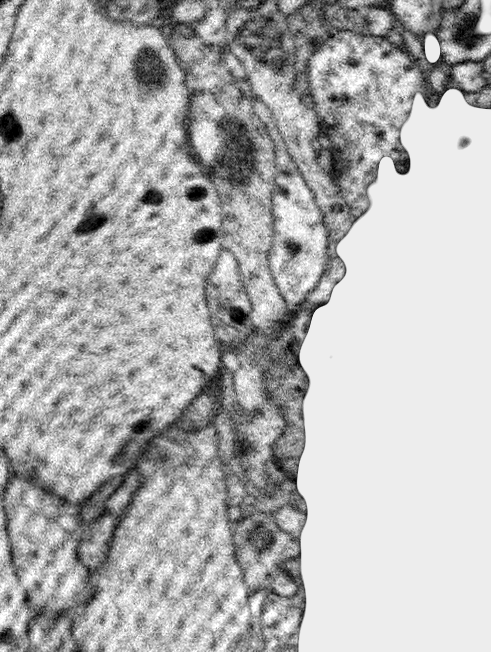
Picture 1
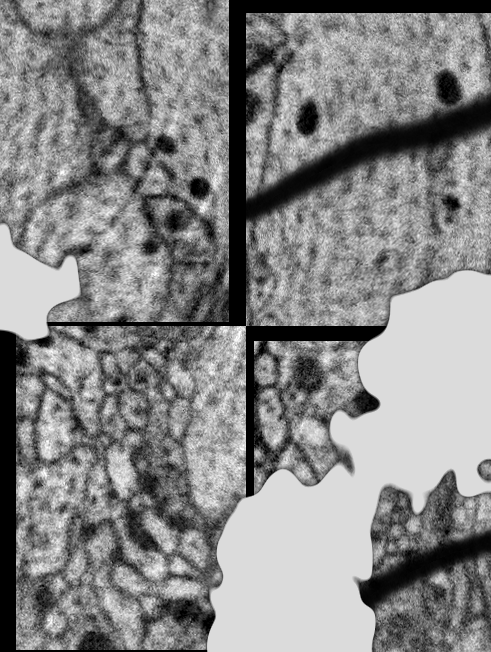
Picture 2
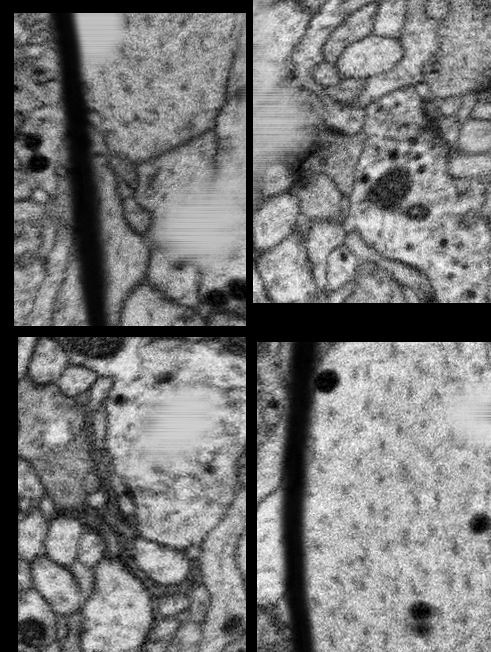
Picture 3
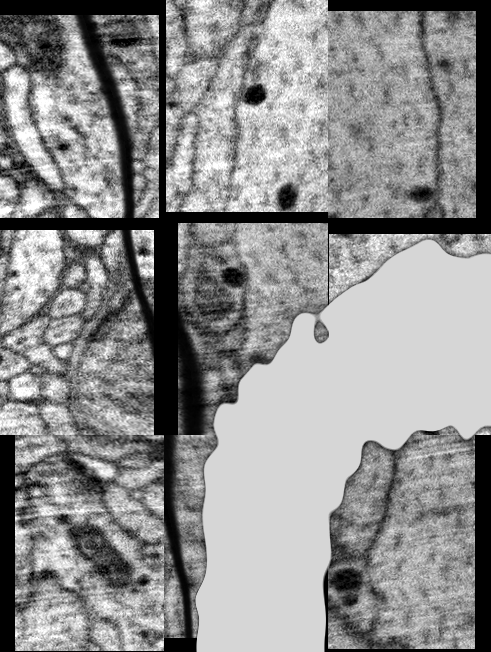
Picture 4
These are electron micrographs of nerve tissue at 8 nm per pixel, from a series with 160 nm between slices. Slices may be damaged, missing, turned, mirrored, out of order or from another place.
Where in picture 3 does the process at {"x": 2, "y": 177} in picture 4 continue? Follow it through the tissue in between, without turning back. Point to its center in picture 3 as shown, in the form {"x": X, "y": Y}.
{"x": 64, "y": 534}

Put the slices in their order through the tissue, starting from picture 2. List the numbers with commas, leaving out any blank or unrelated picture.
2, 4, 3, 1

